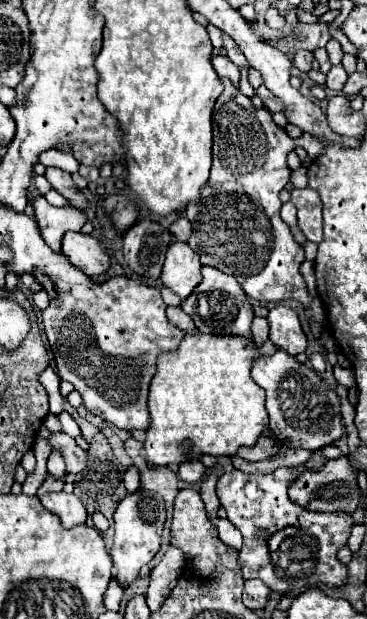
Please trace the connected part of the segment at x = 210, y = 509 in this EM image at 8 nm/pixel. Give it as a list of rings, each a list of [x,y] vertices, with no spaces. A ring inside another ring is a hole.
[[[212,473],[206,475],[206,477],[202,479],[202,489],[200,489],[202,501],[204,501],[204,505],[206,505],[206,513],[208,513],[210,517],[216,517],[216,511],[218,511],[218,507],[220,507],[218,495],[216,495],[216,481],[218,481],[216,475],[212,475]]]

